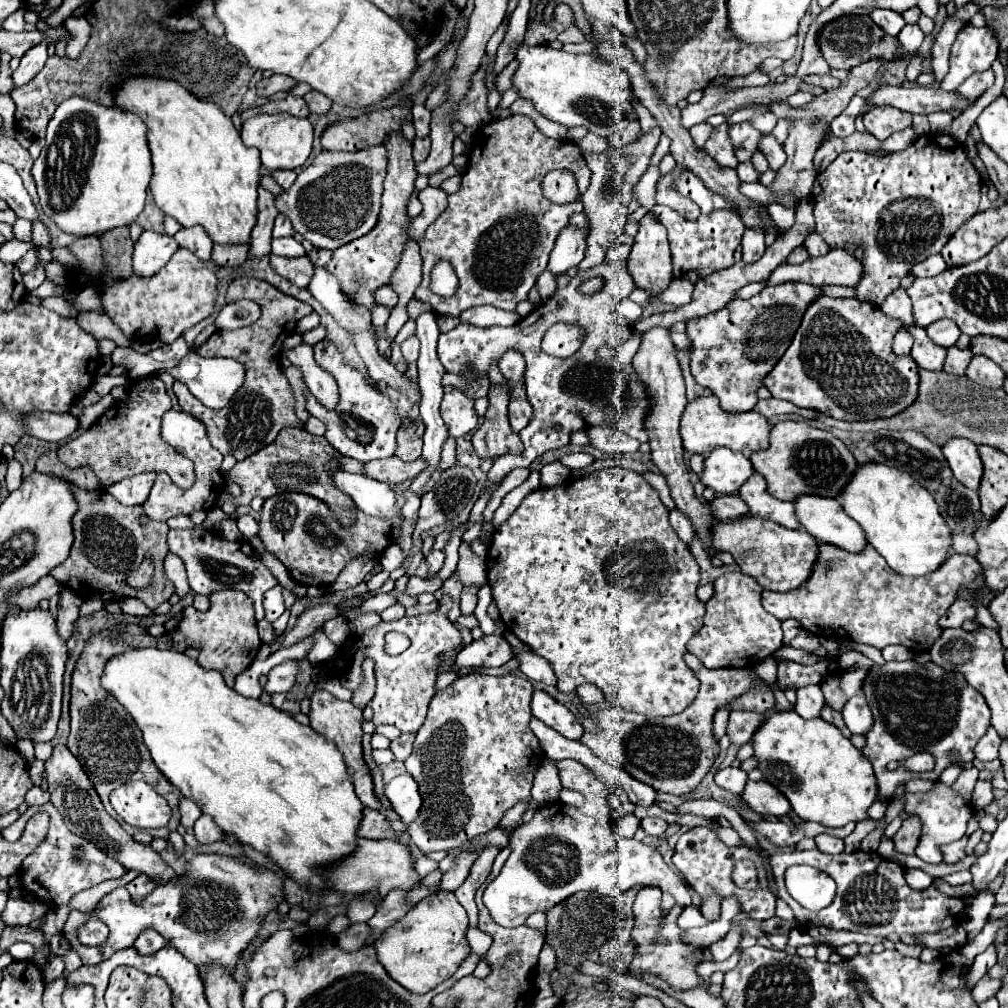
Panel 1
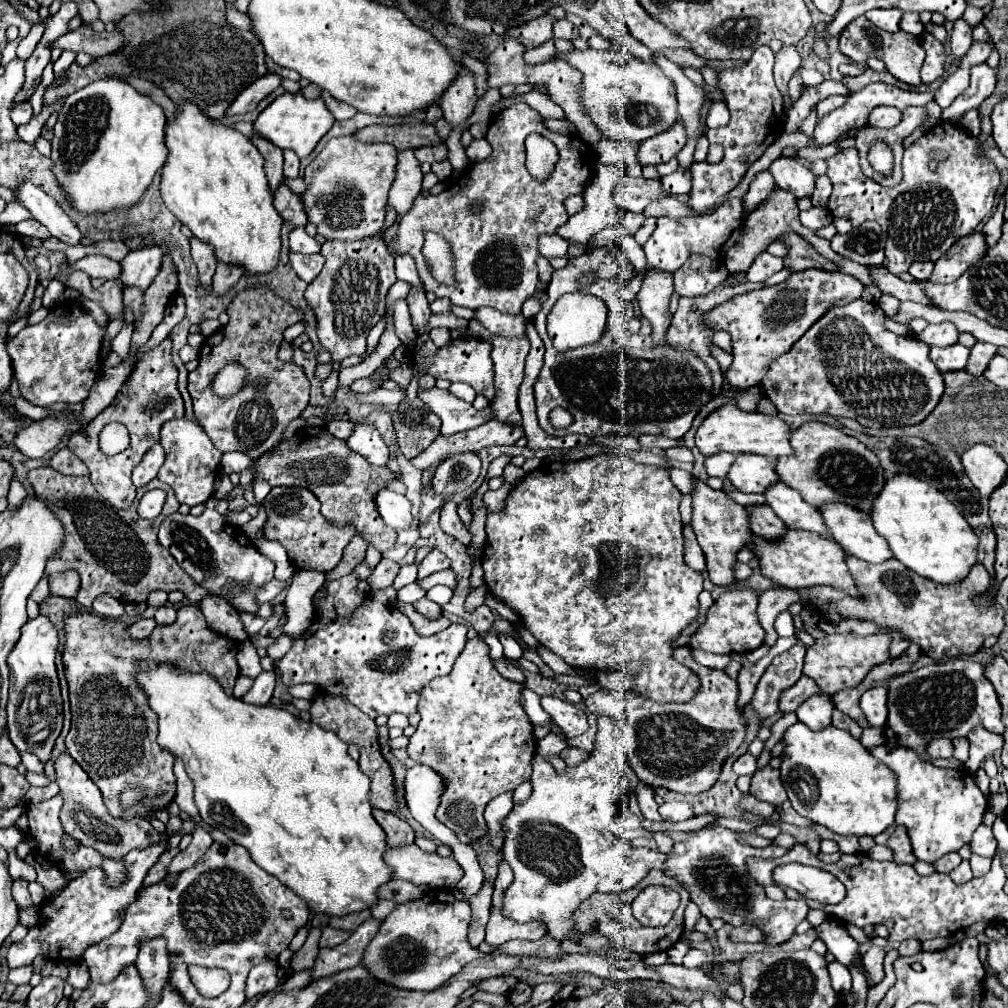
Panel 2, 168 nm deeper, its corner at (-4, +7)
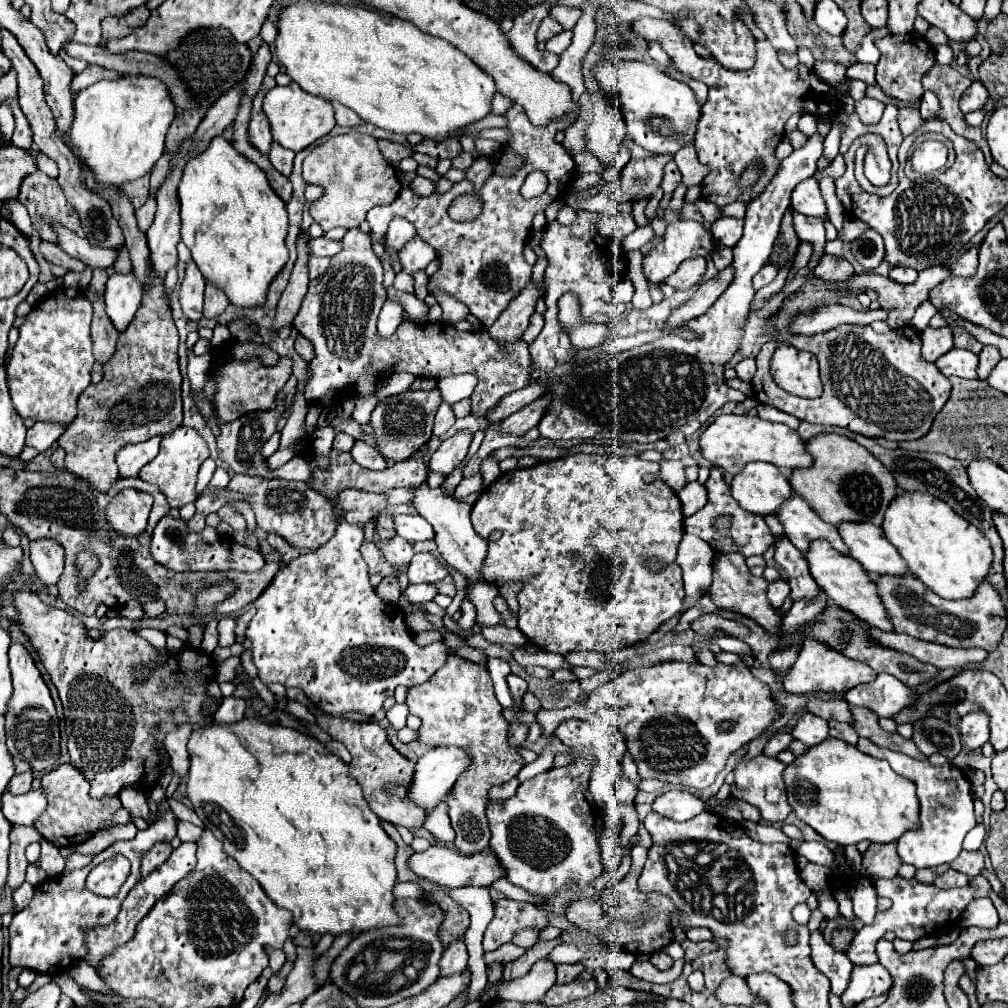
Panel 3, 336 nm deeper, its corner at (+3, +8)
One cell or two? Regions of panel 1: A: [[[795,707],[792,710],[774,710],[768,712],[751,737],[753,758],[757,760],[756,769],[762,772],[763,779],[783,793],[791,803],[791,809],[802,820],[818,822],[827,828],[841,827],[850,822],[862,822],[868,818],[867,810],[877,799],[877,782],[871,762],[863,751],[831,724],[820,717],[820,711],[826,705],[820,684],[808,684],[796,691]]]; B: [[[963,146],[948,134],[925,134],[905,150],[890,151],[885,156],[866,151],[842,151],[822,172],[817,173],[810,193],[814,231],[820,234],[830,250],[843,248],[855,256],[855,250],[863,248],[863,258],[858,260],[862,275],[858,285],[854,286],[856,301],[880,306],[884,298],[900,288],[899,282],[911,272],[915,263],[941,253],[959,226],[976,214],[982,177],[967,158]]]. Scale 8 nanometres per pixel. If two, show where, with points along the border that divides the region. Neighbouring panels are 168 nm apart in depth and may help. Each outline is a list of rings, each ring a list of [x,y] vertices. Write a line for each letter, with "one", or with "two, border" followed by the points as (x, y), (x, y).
A: two, border (794, 708), (805, 718), (819, 717)
B: one

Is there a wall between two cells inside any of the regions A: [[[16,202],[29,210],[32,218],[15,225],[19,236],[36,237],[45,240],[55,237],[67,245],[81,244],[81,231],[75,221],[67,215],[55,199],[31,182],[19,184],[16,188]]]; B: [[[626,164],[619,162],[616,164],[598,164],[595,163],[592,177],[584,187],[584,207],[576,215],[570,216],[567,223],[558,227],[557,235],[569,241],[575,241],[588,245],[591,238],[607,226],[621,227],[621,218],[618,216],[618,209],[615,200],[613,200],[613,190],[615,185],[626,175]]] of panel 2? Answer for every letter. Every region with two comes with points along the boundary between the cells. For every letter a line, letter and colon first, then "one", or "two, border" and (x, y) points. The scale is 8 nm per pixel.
A: two, border (32, 218), (38, 220), (52, 236)
B: one

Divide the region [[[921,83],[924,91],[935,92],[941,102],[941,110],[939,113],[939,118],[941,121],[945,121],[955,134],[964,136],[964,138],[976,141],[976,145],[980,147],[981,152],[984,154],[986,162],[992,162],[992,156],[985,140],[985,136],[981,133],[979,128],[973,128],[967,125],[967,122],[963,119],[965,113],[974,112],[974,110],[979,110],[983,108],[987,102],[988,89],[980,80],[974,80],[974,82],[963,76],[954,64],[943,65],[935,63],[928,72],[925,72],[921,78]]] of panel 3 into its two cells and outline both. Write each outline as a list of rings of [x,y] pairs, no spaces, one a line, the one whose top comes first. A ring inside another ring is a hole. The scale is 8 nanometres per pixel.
[[[935,63],[921,78],[924,91],[935,92],[941,102],[939,118],[945,121],[955,134],[976,141],[984,154],[986,162],[992,162],[992,156],[979,128],[967,125],[963,119],[964,113],[959,108],[959,101],[973,81],[963,76],[954,64],[943,65]]]
[[[974,80],[962,94],[959,101],[960,110],[965,113],[974,112],[983,108],[987,102],[988,89],[980,80]]]

